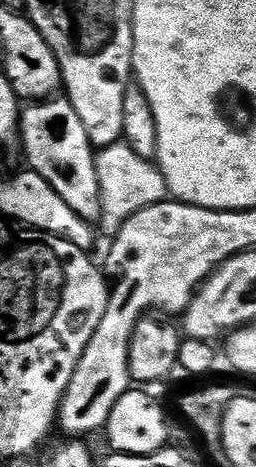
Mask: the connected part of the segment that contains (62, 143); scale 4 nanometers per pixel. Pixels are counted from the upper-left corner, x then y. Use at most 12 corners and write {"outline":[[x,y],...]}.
{"outline":[[65,97],[24,106],[26,166],[78,217],[102,217],[92,147]]}

